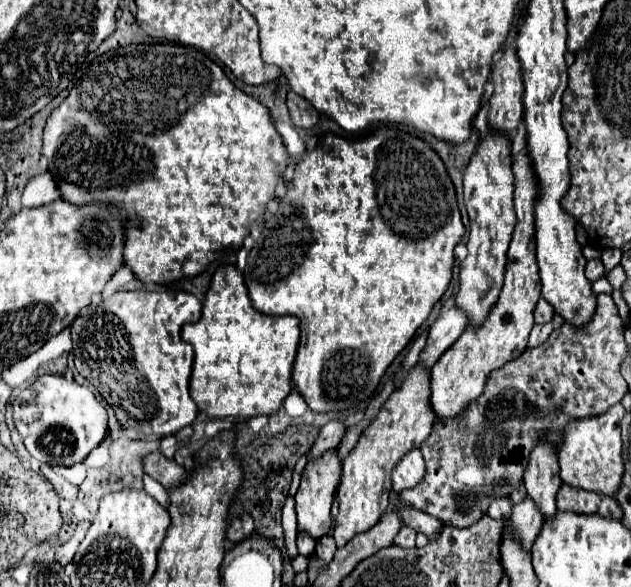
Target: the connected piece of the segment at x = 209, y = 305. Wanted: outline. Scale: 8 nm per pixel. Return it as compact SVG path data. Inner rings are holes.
M235 265L219 267L211 279L211 287L205 295L203 315L197 323L189 323L181 329L181 339L193 345L195 359L193 359L193 373L191 373L191 397L195 399L197 407L207 413L207 417L241 417L249 419L255 415L271 415L281 405L283 399L293 389L291 383L291 369L295 361L295 351L299 343L299 319L285 315L285 317L269 317L253 309L243 275Z

